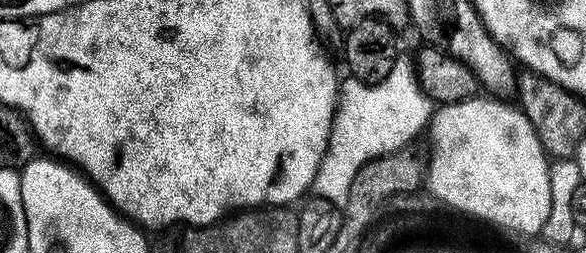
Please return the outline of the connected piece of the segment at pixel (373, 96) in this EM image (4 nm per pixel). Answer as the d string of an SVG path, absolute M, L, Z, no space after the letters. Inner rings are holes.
M404 56L387 72L382 82L360 82L352 76L340 83L337 99L337 114L333 118L333 127L329 137L329 147L317 169L317 175L311 187L312 193L326 198L336 206L344 207L351 180L373 158L382 154L393 154L406 149L409 141L417 133L428 127L434 113L435 103L421 87L421 79L414 63Z

